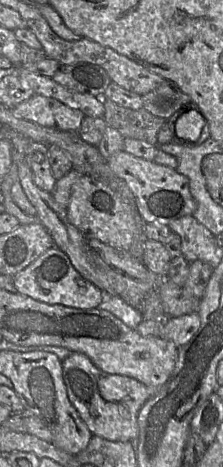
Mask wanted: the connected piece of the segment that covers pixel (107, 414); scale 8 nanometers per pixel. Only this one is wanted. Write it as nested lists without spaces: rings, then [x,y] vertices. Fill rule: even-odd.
[[[72,352],[62,360],[62,366],[68,398],[93,435],[121,442],[133,441],[138,437],[139,411],[158,388],[147,386],[126,375],[105,373],[88,356],[79,352]],[[100,377],[106,381],[110,401],[105,400],[99,392]]]

